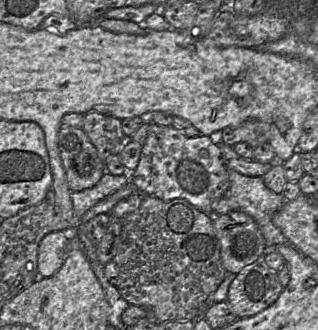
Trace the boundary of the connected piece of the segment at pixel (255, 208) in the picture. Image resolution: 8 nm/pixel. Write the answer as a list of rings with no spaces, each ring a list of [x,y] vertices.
[[[229,169],[230,186],[227,195],[238,204],[238,210],[250,215],[257,223],[259,230],[267,246],[278,244],[289,244],[282,231],[276,227],[272,217],[285,203],[286,199],[282,194],[271,191],[265,184],[262,177],[252,177],[243,175],[235,170]]]

